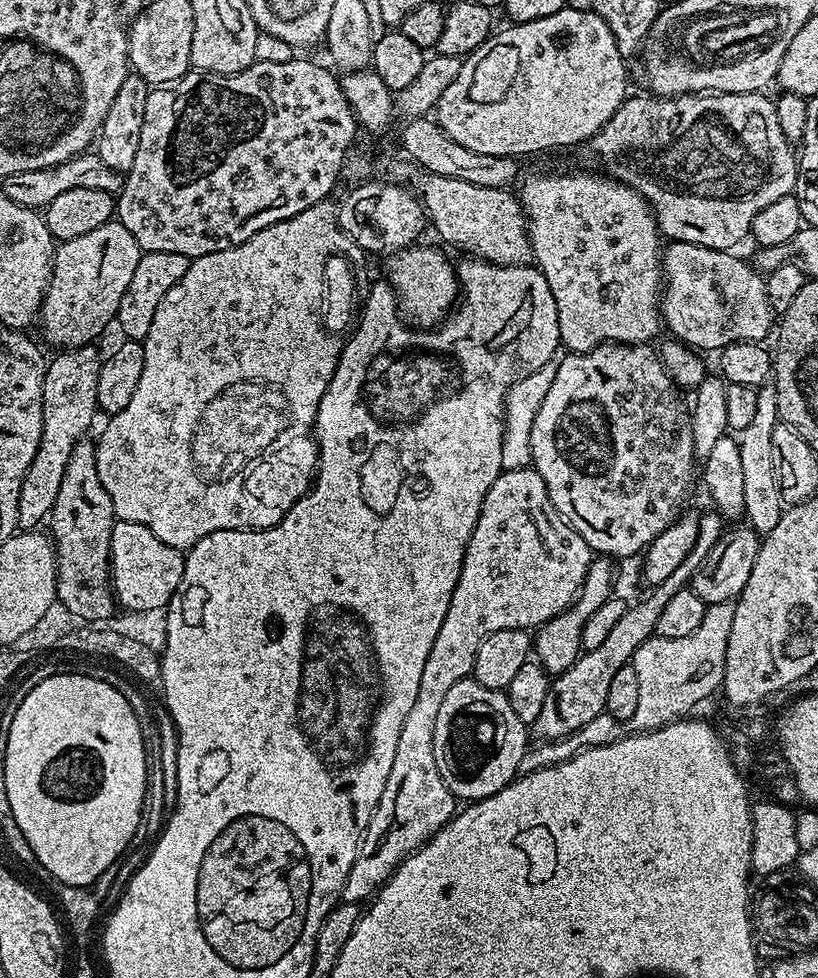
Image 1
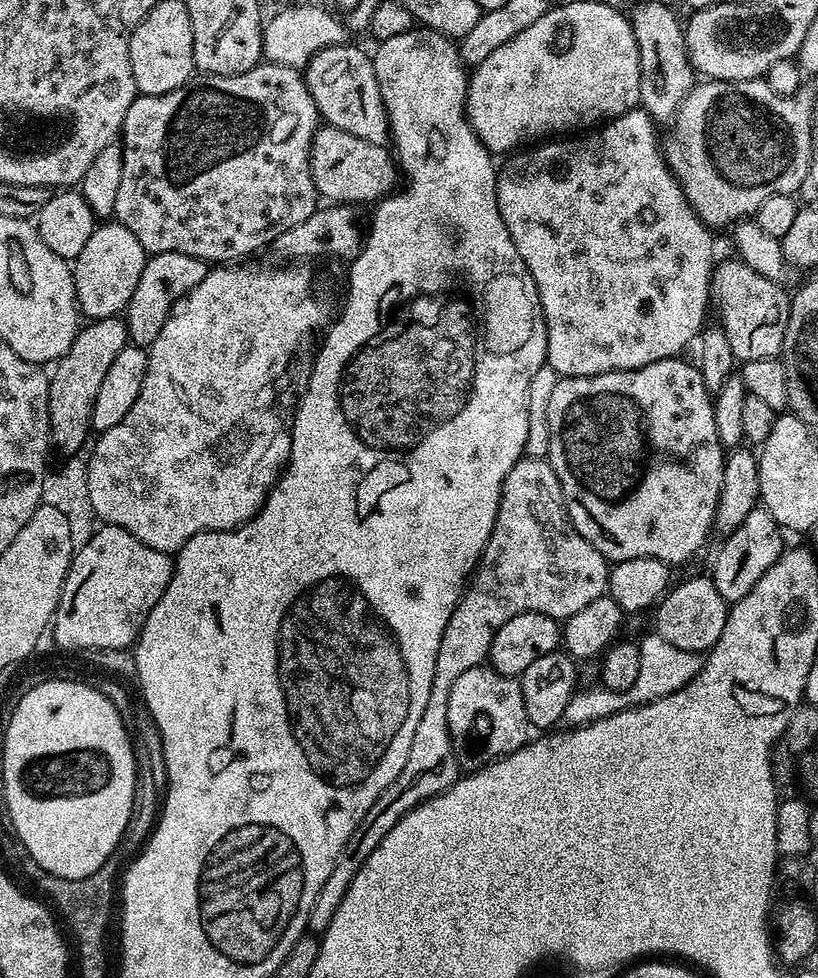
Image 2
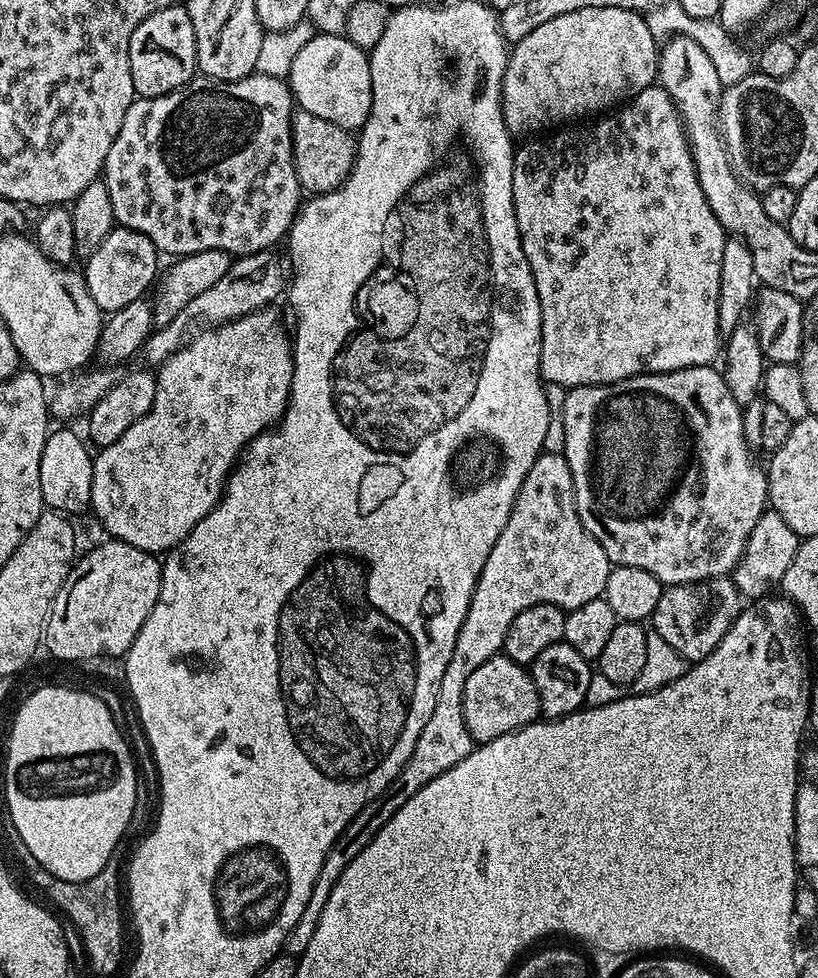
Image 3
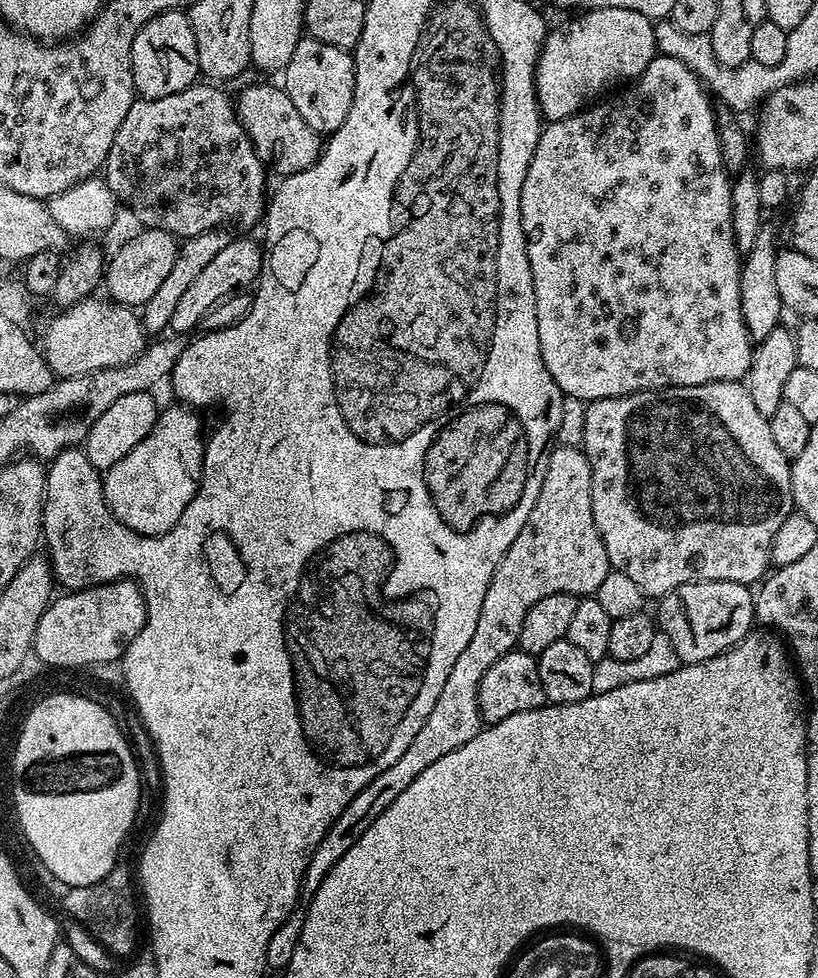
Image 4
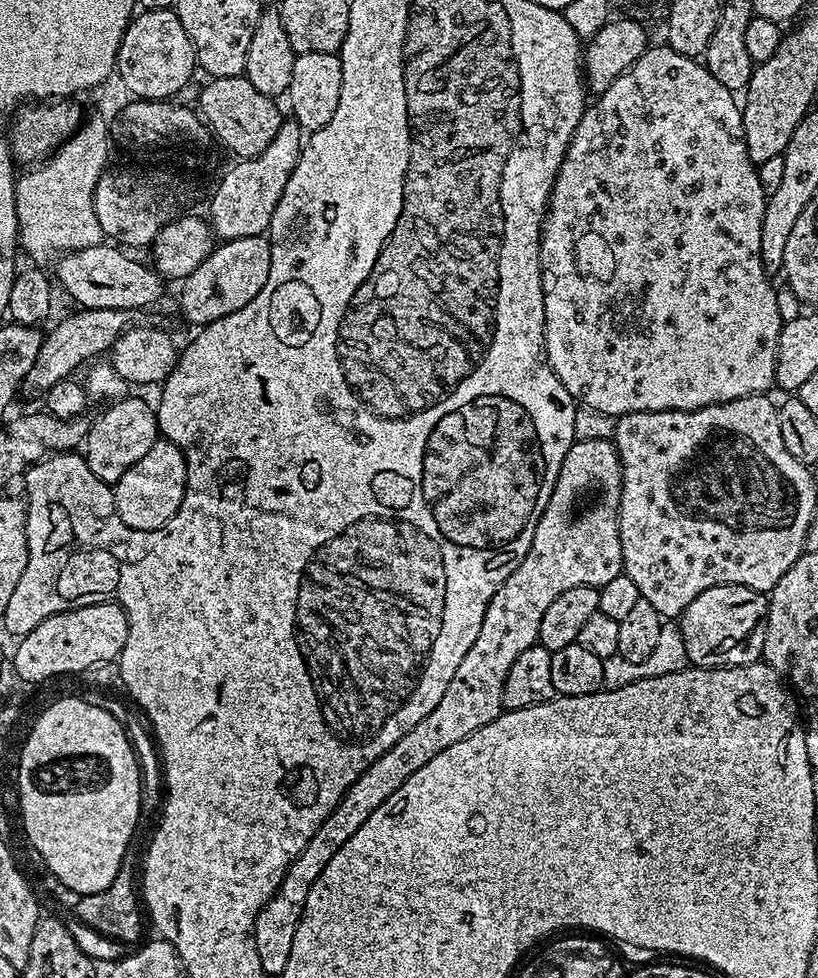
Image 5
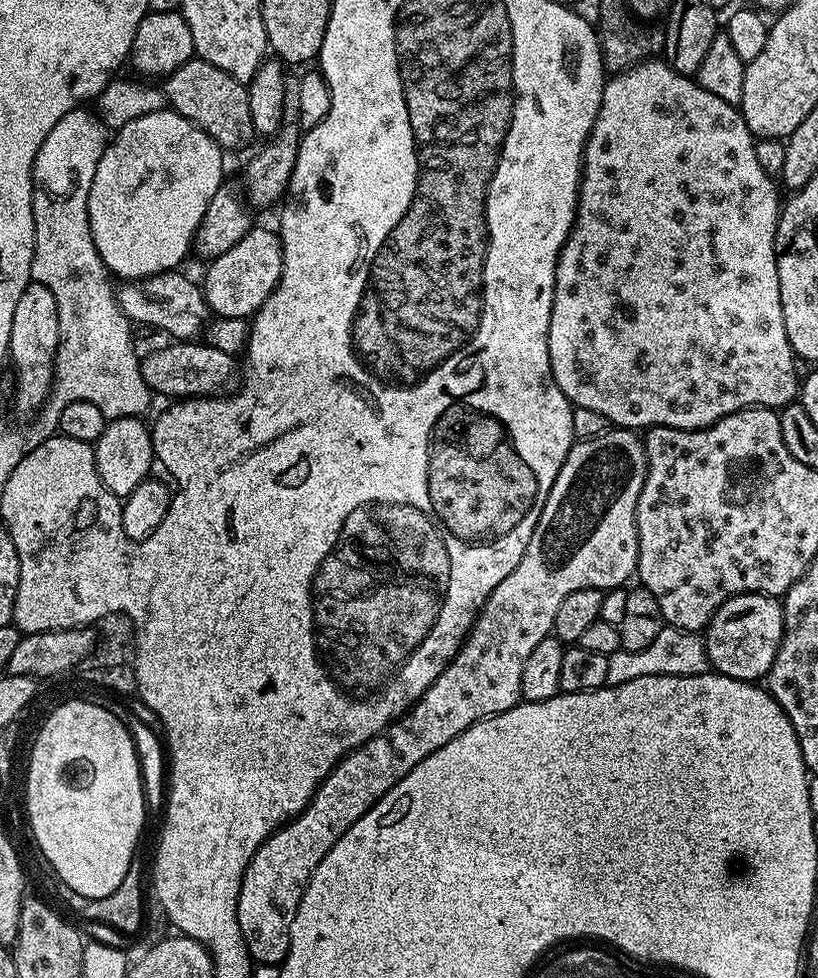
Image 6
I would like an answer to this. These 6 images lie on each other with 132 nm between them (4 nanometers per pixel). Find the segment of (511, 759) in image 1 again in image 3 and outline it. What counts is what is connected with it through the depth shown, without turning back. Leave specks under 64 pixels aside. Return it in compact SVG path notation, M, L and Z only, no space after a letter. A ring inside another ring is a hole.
M491 656L466 678L466 690L462 690L462 718L466 718L466 730L470 730L470 738L477 745L502 738L502 734L517 732L527 724L536 723L539 716L538 690L532 673L510 657Z

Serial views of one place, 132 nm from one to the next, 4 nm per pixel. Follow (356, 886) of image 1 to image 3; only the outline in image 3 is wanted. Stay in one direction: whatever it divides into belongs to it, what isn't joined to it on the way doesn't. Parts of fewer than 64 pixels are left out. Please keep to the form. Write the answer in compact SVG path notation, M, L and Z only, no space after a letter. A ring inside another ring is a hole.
M541 452L518 490L510 518L506 518L506 526L502 526L502 534L498 534L498 542L494 542L494 550L490 550L486 566L482 566L462 630L458 630L458 642L454 642L454 654L446 666L446 674L442 674L430 722L422 726L422 734L418 734L418 742L398 775L384 787L378 798L371 800L346 825L334 846L330 846L322 862L322 870L318 870L310 902L306 902L302 918L294 922L294 930L290 930L284 942L283 951L287 955L298 958L306 950L318 926L322 906L326 906L326 898L330 898L330 890L334 890L334 882L338 882L342 870L346 870L350 861L369 844L380 827L411 796L418 794L426 782L458 766L462 758L470 755L474 742L470 738L470 730L466 730L466 718L462 718L462 690L466 690L466 678L470 678L482 662L503 649L510 622L514 622L522 610L535 604L553 604L571 610L601 599L606 578L613 567L606 550L602 550L600 543L585 530L578 518L574 482L566 458L561 453Z

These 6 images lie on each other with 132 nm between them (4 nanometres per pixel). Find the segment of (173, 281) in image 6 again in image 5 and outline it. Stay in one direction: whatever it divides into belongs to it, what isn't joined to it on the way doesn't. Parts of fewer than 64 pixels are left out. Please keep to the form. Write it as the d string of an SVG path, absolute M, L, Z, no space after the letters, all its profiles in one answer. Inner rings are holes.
M101 242L77 252L63 253L55 265L55 267L57 266L56 274L60 278L61 286L68 291L69 298L77 300L80 308L97 308L98 310L143 308L148 310L153 307L151 304L159 302L166 280L155 268L149 266L145 261L144 265L142 261L135 260L132 256L135 255L129 254L123 247L117 246L115 243Z

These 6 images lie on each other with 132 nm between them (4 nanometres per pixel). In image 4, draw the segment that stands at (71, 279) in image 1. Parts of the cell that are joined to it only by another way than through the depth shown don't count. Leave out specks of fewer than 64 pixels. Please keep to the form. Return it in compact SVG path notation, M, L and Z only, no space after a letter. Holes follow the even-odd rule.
M157 228L140 230L133 240L126 241L113 256L111 253L102 281L103 287L108 287L107 295L115 303L127 304L133 310L139 309L147 300L154 298L158 286L162 286L162 281L170 274L177 247L177 237L171 236L169 232Z

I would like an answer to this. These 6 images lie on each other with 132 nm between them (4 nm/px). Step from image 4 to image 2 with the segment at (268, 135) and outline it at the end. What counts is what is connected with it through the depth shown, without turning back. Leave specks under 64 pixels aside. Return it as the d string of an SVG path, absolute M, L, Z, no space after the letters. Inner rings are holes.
M320 126L316 129L316 137L312 139L312 177L317 193L323 199L324 196L328 199L325 201L361 206L367 200L383 200L397 187L398 164L385 145L371 144L354 134L346 134L346 130Z

